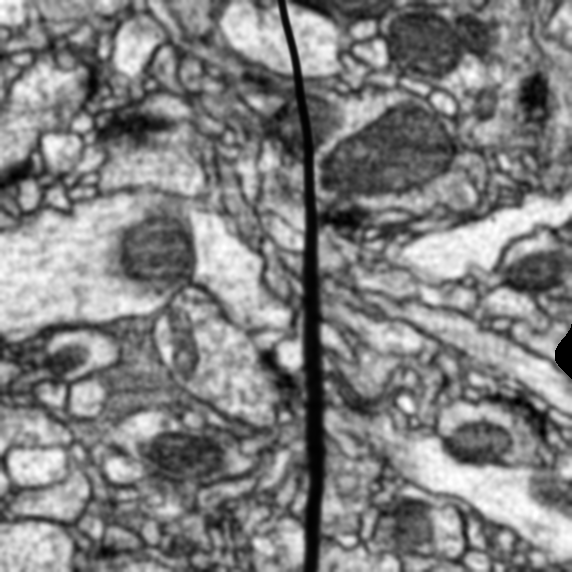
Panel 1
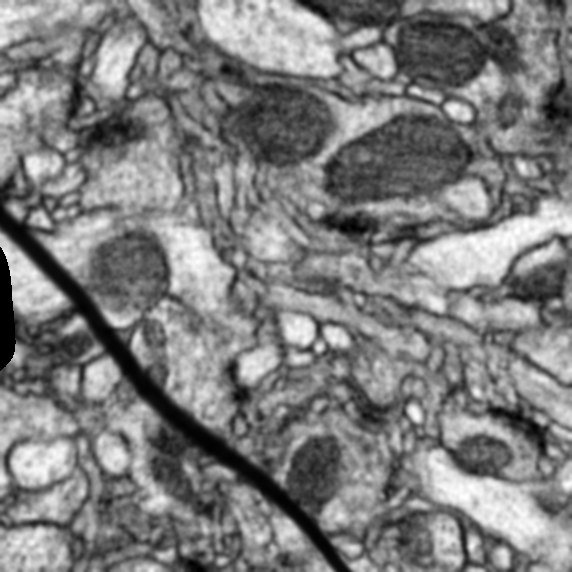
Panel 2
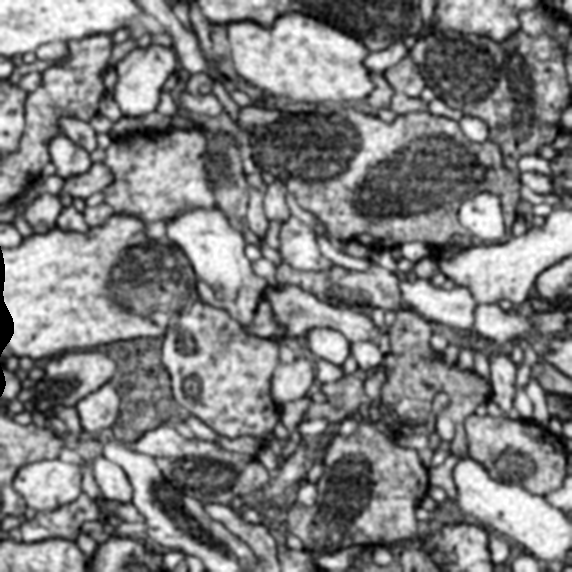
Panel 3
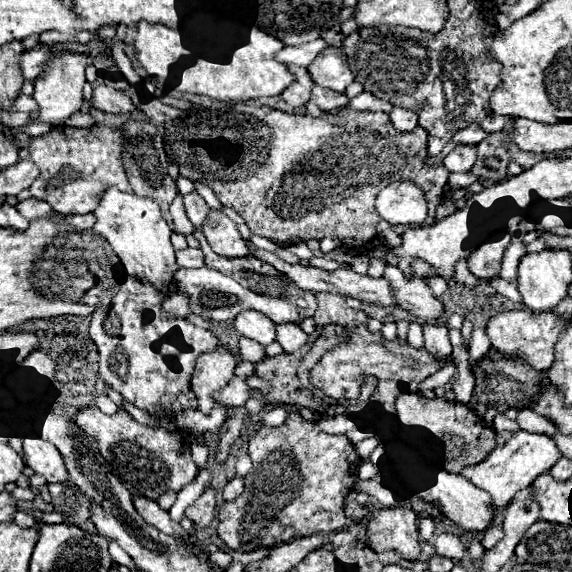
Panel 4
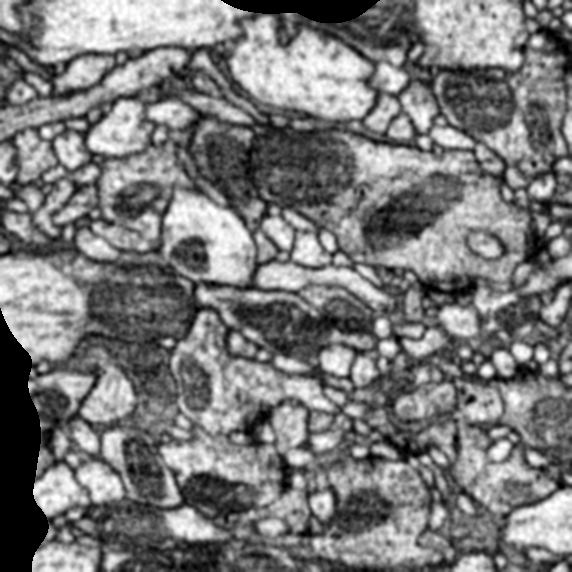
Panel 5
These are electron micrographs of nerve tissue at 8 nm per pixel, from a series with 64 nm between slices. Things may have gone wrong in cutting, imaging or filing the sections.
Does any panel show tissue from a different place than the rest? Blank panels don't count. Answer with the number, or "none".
none

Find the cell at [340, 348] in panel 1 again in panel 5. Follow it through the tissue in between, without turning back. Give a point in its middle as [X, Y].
[364, 372]

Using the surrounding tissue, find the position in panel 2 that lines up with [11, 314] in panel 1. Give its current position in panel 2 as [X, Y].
[32, 296]

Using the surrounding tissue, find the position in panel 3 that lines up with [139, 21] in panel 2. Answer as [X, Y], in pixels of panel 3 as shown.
[169, 40]

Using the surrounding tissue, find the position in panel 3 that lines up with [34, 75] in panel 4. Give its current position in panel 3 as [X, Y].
[114, 75]

